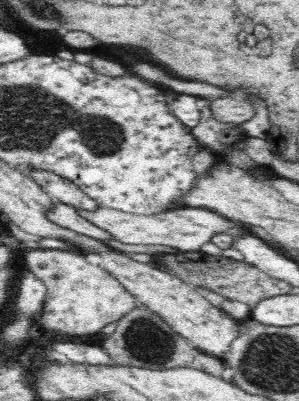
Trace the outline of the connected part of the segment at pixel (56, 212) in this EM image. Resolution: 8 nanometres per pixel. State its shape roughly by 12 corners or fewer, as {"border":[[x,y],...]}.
{"border":[[53,199],[46,218],[100,242],[114,238],[83,219],[75,207]]}

